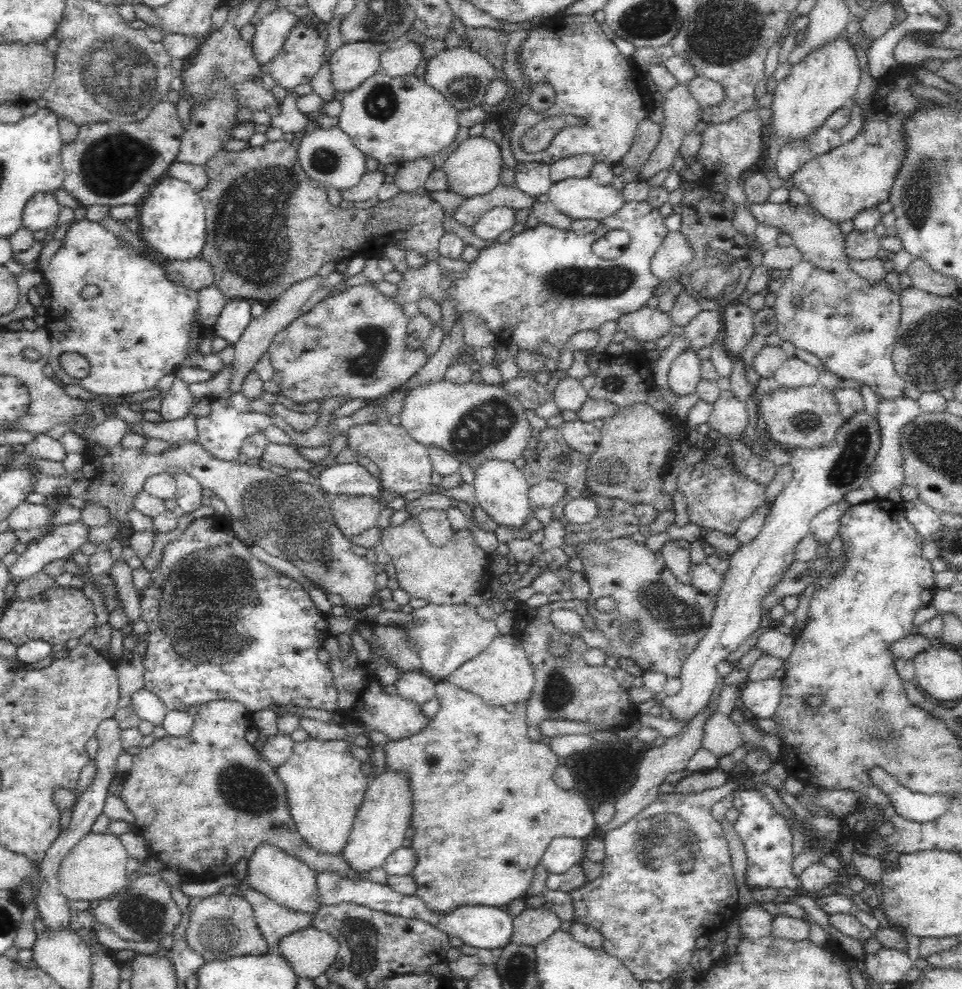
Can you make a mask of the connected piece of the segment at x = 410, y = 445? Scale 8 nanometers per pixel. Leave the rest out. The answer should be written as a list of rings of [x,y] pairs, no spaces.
[[[388,420],[380,422],[368,422],[362,424],[354,424],[346,430],[348,448],[358,454],[363,454],[369,458],[379,468],[379,482],[382,490],[387,490],[404,496],[407,492],[423,491],[431,485],[431,474],[433,473],[433,466],[431,458],[429,457],[428,447],[416,442],[401,424],[392,424]]]

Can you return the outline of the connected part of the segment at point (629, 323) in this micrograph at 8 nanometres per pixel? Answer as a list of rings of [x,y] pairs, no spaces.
[[[647,304],[638,310],[623,314],[618,318],[617,323],[617,330],[625,332],[628,337],[640,343],[656,342],[662,336],[670,334],[674,325],[670,315],[653,304]]]

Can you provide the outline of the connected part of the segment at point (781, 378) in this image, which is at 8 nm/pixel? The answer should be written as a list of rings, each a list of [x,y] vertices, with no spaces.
[[[789,357],[773,374],[781,387],[812,386],[819,379],[819,371],[798,357]]]

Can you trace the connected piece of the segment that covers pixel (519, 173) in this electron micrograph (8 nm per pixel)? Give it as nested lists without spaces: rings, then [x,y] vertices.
[[[516,162],[515,186],[531,197],[544,194],[552,186],[550,165],[545,162]]]

